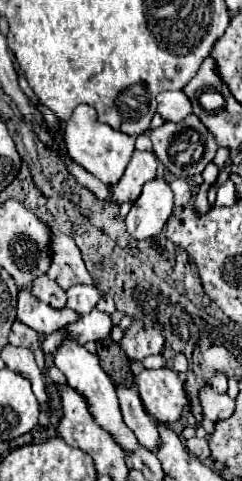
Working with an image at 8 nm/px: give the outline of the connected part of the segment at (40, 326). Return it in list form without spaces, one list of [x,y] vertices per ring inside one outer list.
[[[19,291],[19,301],[17,301],[17,319],[25,323],[27,327],[35,329],[37,333],[51,335],[55,329],[71,325],[79,321],[79,313],[73,309],[61,309],[55,311],[43,301],[39,301],[31,291]]]

